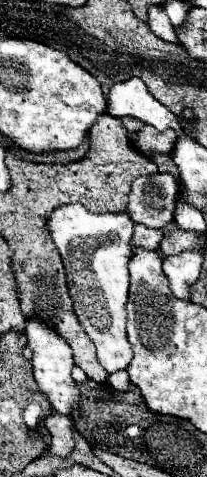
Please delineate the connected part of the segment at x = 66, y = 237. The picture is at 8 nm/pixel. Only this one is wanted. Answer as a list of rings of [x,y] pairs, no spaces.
[[[64,204],[48,216],[48,232],[58,246],[66,270],[66,284],[76,316],[98,350],[98,360],[108,374],[126,370],[132,360],[132,346],[126,338],[128,260],[134,222],[122,214],[90,214],[82,204]]]

